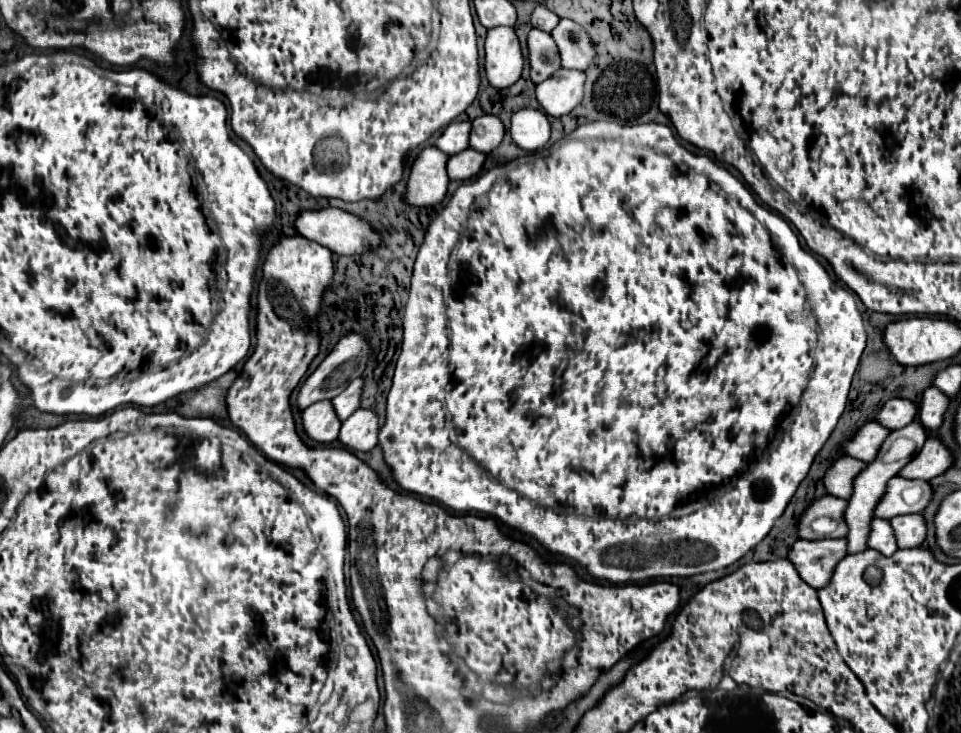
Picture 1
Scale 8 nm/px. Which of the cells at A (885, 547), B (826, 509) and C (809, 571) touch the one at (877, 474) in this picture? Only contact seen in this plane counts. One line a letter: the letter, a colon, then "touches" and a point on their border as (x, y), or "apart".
A: touches (869, 533)
B: touches (845, 519)
C: touches (846, 546)

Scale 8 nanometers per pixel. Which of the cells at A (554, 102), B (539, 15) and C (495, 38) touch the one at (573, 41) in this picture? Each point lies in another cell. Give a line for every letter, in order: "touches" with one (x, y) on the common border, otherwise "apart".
A: touches (574, 69)
B: touches (556, 26)
C: apart

